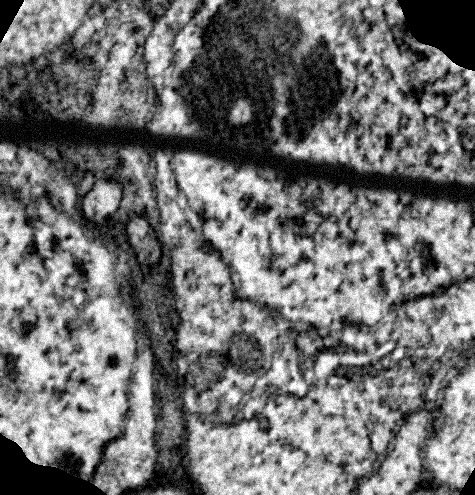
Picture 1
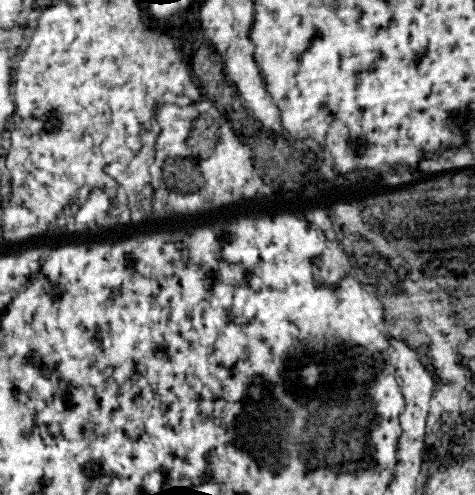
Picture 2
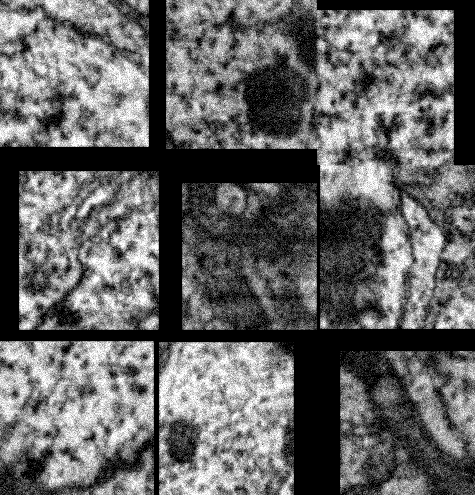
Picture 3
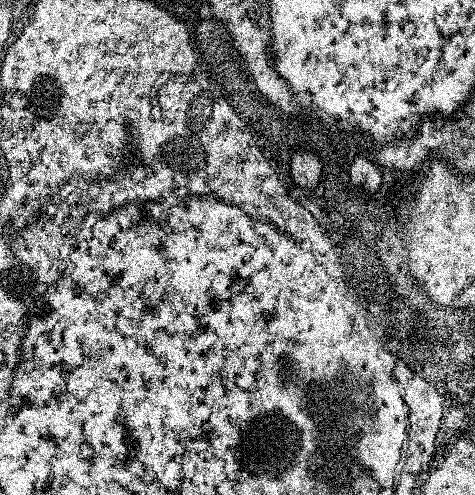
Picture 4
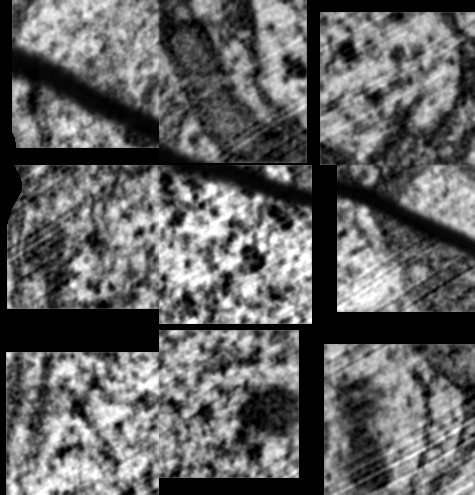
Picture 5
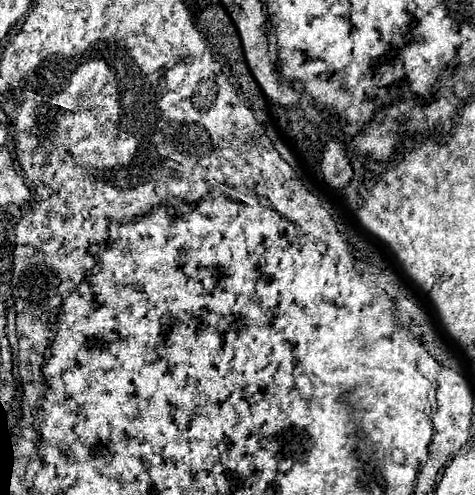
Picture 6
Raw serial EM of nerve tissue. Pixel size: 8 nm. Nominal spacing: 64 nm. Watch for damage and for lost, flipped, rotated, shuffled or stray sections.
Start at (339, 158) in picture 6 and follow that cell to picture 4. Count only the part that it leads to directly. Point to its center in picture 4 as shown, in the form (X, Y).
(364, 175)

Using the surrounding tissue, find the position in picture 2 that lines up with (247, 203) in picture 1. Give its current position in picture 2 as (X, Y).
(234, 234)

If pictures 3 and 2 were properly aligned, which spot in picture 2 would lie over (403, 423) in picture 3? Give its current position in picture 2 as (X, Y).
(227, 93)

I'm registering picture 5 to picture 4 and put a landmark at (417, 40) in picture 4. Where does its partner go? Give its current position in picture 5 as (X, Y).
(398, 71)

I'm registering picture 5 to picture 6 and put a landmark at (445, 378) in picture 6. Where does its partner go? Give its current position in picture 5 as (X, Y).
(438, 384)

